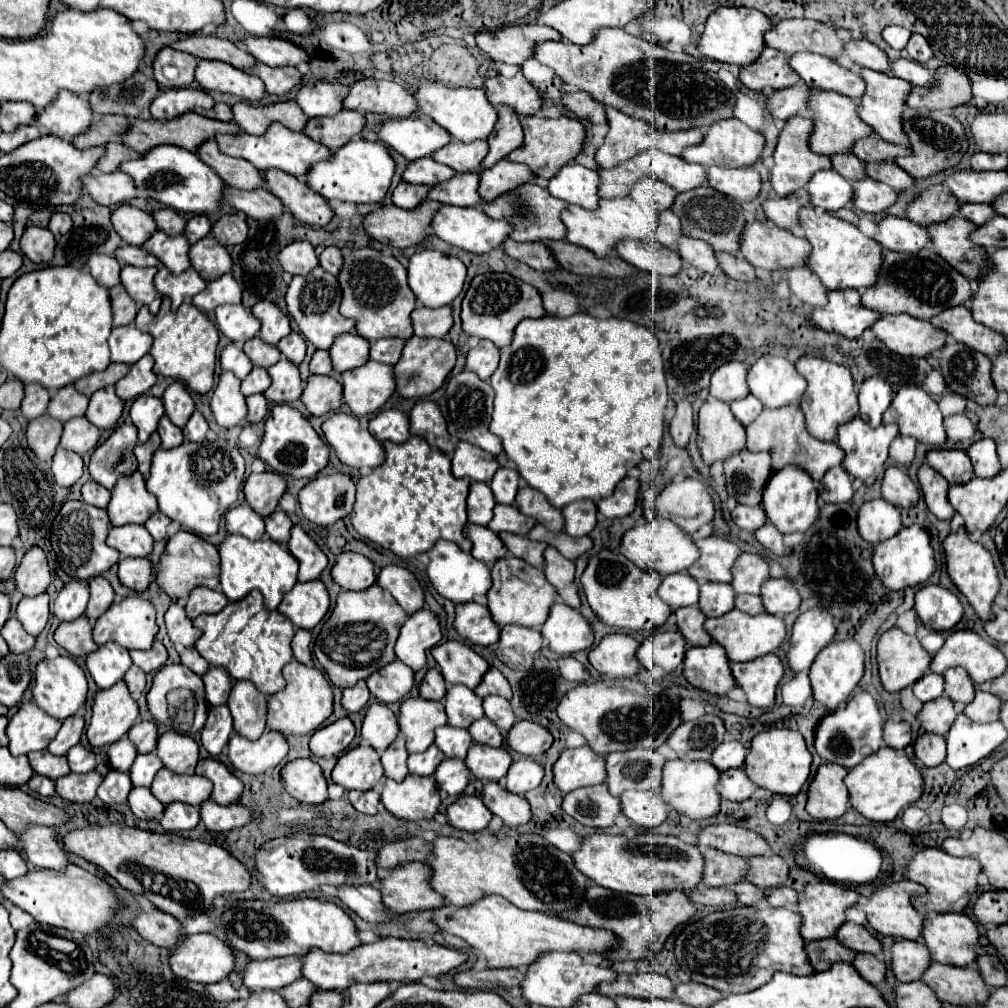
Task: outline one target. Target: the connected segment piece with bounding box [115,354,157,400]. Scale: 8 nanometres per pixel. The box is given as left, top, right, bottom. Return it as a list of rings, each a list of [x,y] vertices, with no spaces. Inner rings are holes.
[[[147,354],[131,366],[129,374],[115,384],[115,390],[121,400],[133,400],[145,394],[155,384],[155,380],[157,378],[153,374],[153,358]]]

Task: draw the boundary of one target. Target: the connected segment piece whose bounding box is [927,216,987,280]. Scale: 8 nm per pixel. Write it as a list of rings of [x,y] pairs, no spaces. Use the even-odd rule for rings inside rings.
[[[953,216],[947,222],[929,226],[927,230],[937,254],[943,260],[947,260],[965,278],[979,280],[979,270],[983,270],[983,258],[987,258],[987,252],[981,246],[975,246],[969,238],[971,230],[975,230],[973,222]]]

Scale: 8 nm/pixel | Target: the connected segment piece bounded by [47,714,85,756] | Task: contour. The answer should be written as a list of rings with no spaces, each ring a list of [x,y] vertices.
[[[75,714],[73,718],[67,718],[63,720],[63,726],[61,730],[57,732],[57,738],[51,740],[51,744],[47,746],[47,750],[55,756],[65,756],[69,748],[73,748],[75,744],[79,744],[81,740],[81,734],[83,734],[83,718],[79,714]]]

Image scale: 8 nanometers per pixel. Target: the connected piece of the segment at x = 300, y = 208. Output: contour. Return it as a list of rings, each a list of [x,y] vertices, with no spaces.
[[[267,170],[263,176],[267,190],[275,194],[297,220],[317,228],[331,222],[333,208],[321,194],[315,194],[315,190],[311,190],[305,180],[299,180],[281,170]]]

